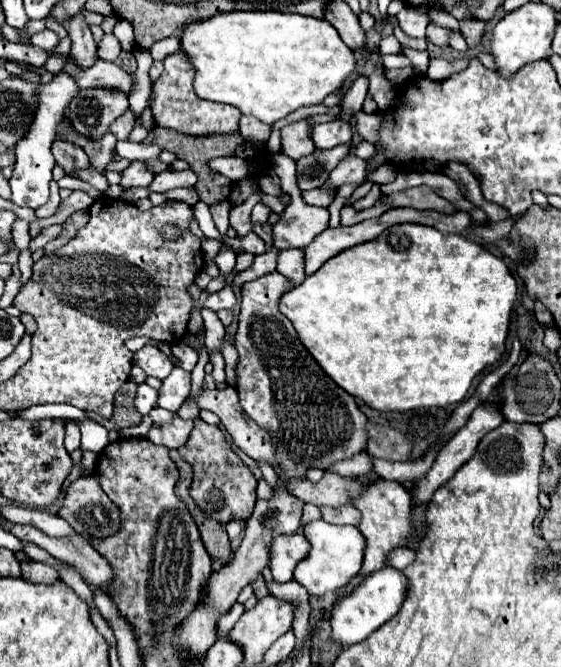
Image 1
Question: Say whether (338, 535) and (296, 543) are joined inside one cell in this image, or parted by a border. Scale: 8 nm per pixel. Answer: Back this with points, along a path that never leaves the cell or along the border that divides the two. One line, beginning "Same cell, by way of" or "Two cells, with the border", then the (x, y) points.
Two cells, with the border (294, 579), (295, 568), (299, 565), (299, 562), (307, 558), (307, 554), (311, 551), (311, 543), (304, 534)

